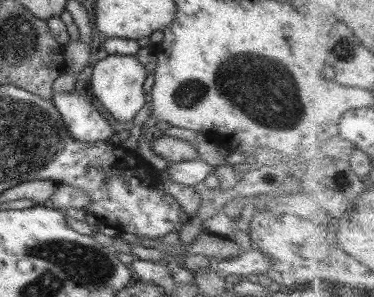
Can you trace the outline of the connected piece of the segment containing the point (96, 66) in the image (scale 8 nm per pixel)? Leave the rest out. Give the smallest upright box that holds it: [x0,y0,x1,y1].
[91,54,147,125]

